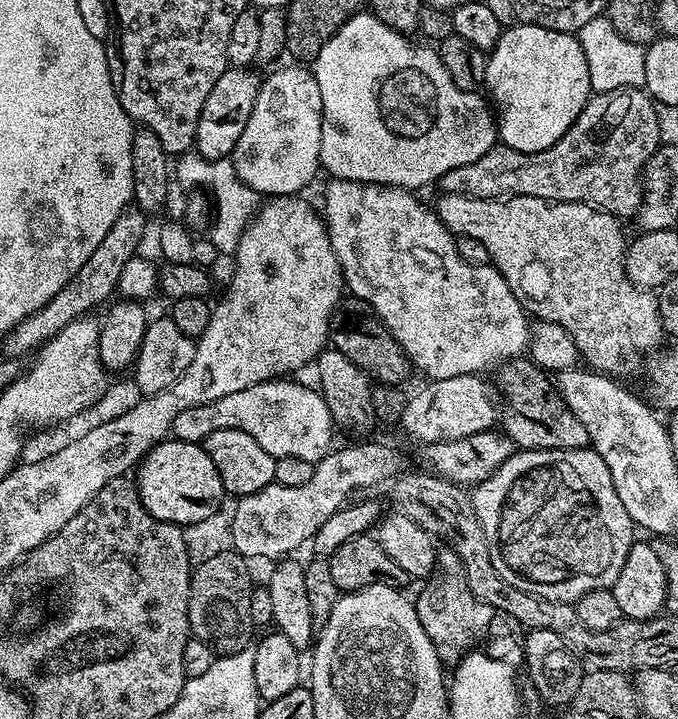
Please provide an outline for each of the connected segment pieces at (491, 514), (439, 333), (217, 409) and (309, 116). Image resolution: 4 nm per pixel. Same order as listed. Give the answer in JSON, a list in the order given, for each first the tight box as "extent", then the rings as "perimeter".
[{"extent":[470,446,634,604],"perimeter":[[[591,446],[567,448],[566,450],[530,450],[525,448],[513,451],[512,456],[506,458],[506,462],[502,462],[502,466],[498,466],[498,470],[494,470],[494,474],[490,474],[490,478],[486,478],[471,489],[470,495],[474,514],[478,514],[478,522],[482,522],[482,530],[486,534],[486,542],[490,546],[490,562],[494,562],[494,570],[499,576],[506,578],[506,582],[510,582],[510,586],[518,586],[518,590],[526,590],[535,596],[560,600],[563,604],[572,604],[578,598],[582,598],[582,594],[586,594],[590,590],[611,588],[626,562],[626,554],[634,543],[634,537],[632,537],[634,525],[630,515],[627,514],[621,499],[618,498],[618,493],[611,481],[610,470],[607,469],[606,463]]]},{"extent":[322,179,530,381],"perimeter":[[[329,179],[328,189],[324,192],[324,208],[322,207],[322,216],[326,221],[328,237],[332,243],[334,254],[340,263],[340,269],[344,275],[344,282],[347,291],[351,295],[357,296],[361,305],[367,306],[374,313],[377,320],[384,325],[385,330],[392,335],[398,342],[398,346],[408,355],[408,361],[413,369],[422,375],[428,376],[429,381],[441,380],[442,378],[458,378],[459,376],[474,376],[487,373],[495,369],[506,360],[515,360],[523,357],[529,351],[530,339],[530,316],[524,311],[524,308],[514,298],[506,278],[497,268],[493,268],[491,263],[471,264],[458,254],[456,249],[457,237],[453,236],[452,231],[436,217],[435,211],[428,208],[419,200],[415,191],[407,188],[388,187],[382,184],[366,184],[362,181]]]},{"extent":[171,378,334,464],"perimeter":[[[292,378],[267,380],[246,390],[226,394],[214,402],[195,404],[178,414],[172,423],[171,435],[177,440],[200,444],[214,430],[242,430],[266,450],[266,454],[282,458],[306,458],[306,462],[316,464],[322,457],[333,451],[332,432],[334,425],[330,406],[326,406],[323,396],[315,387],[295,384]]]},{"extent":[231,66,322,198],"perimeter":[[[294,66],[298,68],[280,68],[277,67],[275,70],[277,72],[272,72],[267,77],[263,77],[262,83],[260,85],[260,98],[258,101],[258,116],[264,120],[269,120],[268,128],[272,131],[272,140],[256,140],[256,127],[255,123],[250,123],[246,126],[246,130],[242,130],[242,138],[238,138],[238,146],[234,149],[231,154],[231,162],[236,168],[237,174],[240,176],[242,182],[246,182],[246,186],[250,186],[254,191],[257,192],[261,197],[271,198],[273,196],[294,196],[303,193],[303,188],[311,182],[316,176],[316,171],[321,171],[320,162],[320,143],[322,142],[322,90],[318,90],[318,82],[316,81],[315,75],[311,71],[308,72],[307,67],[304,66]]]}]

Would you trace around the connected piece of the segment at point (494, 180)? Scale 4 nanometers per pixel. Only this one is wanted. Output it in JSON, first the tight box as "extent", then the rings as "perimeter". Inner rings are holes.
{"extent":[439,87,661,213],"perimeter":[[[643,87],[595,93],[554,146],[537,152],[492,147],[473,164],[458,166],[441,177],[439,191],[483,200],[510,196],[537,196],[553,202],[575,200],[577,204],[591,204],[603,212],[615,213],[616,196],[633,202],[641,199],[644,166],[661,147],[656,111],[657,105]]]}

